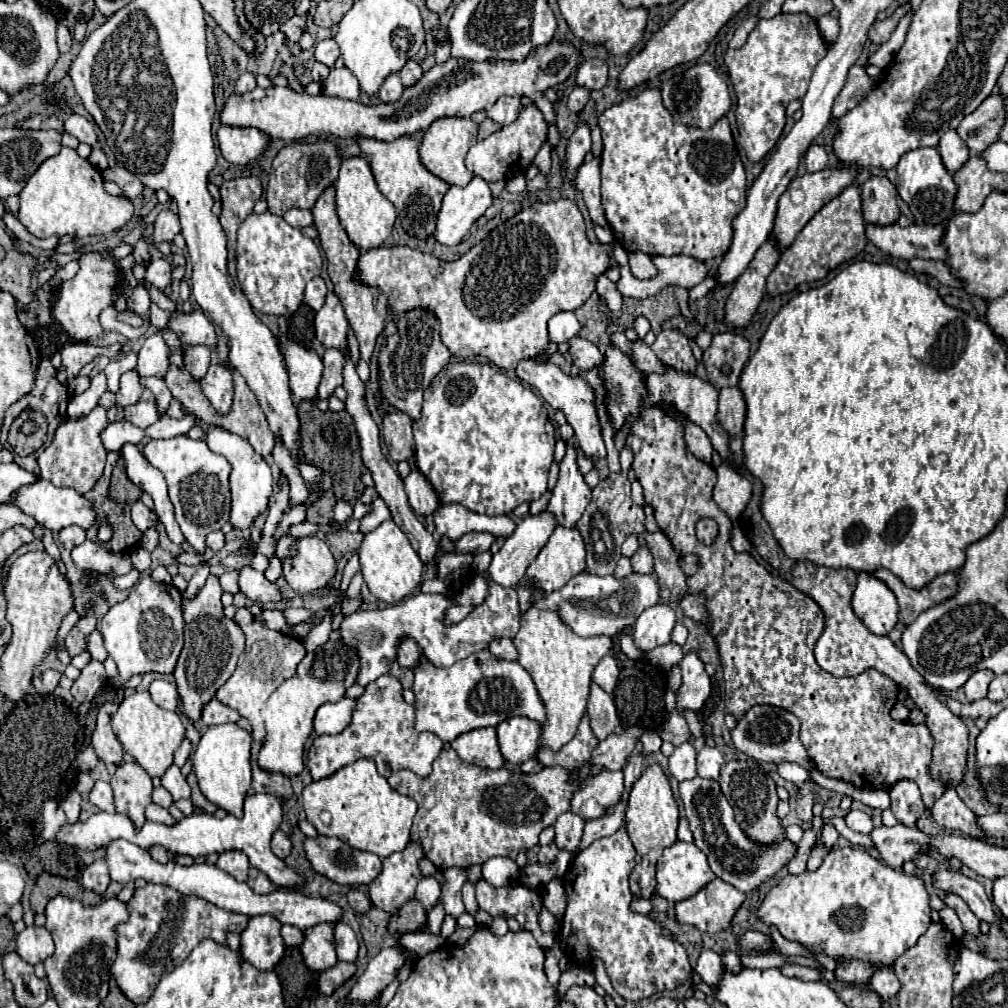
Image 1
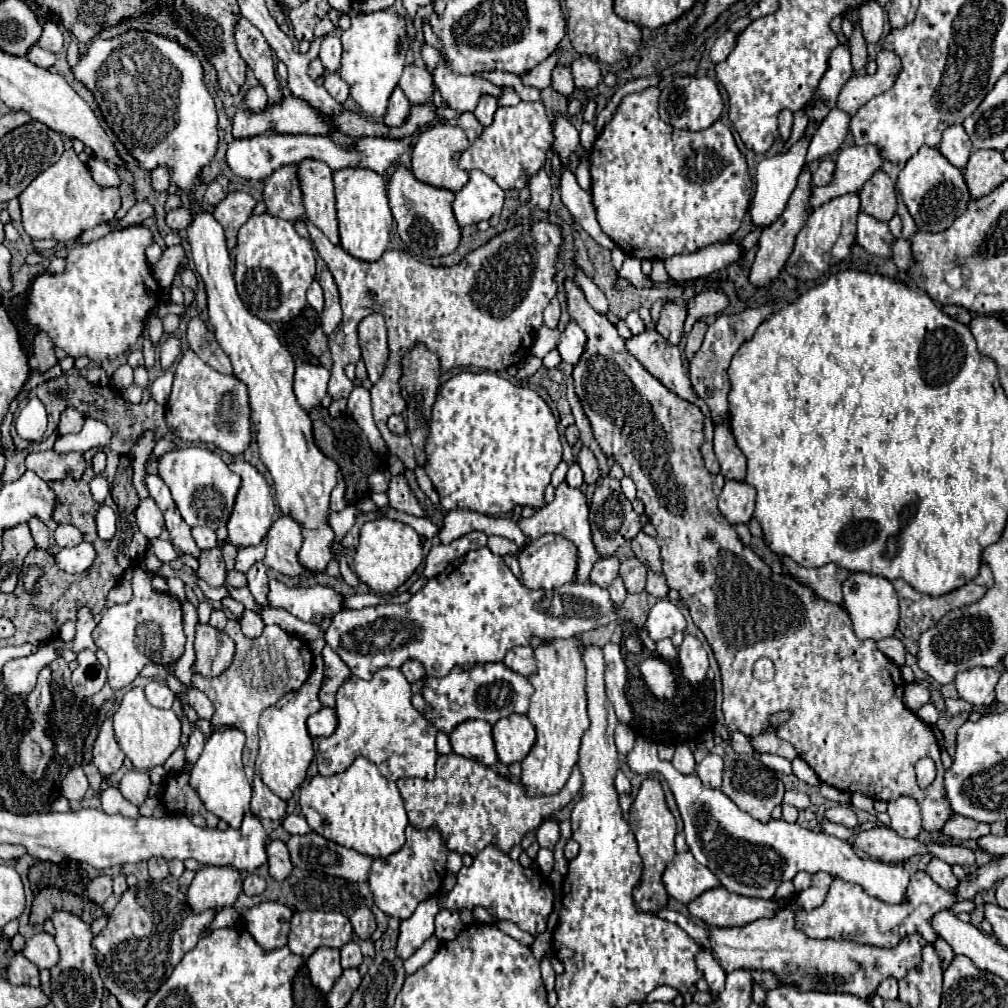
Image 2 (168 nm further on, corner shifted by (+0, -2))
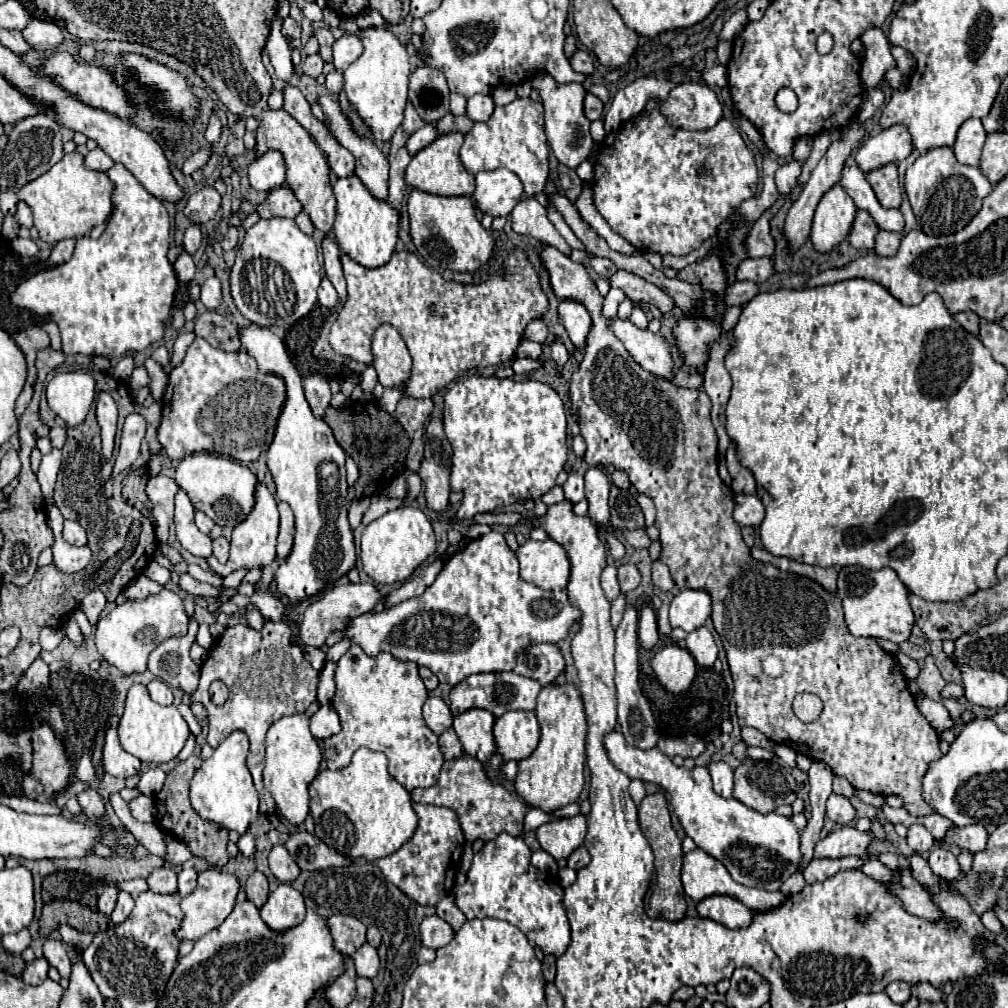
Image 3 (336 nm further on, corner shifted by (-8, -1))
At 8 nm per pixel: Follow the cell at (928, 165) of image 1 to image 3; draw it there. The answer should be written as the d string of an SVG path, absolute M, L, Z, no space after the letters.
M930 148L906 170L904 180L918 226L928 236L946 236L964 228L982 208L982 200L992 192L992 184L980 168L958 164L952 148Z

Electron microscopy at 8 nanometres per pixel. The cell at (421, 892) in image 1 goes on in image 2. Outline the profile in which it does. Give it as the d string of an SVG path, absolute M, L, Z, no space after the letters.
M442 891L436 893L436 897L428 897L428 901L422 901L416 907L410 919L400 923L396 955L402 961L414 955L414 951L420 949L422 943L434 933L434 917L436 913L440 913L440 897L442 897Z

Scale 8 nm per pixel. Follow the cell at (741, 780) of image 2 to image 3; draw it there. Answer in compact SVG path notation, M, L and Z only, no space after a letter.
M744 760L734 772L734 798L760 814L768 814L774 812L776 806L796 800L796 782L790 768L778 760Z

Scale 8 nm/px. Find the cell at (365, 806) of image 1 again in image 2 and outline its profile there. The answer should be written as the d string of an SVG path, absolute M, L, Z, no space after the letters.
M358 757L344 773L332 777L316 775L300 789L300 807L312 831L362 855L388 857L404 845L404 829L408 825L404 799L396 783L382 777L378 767L366 757Z

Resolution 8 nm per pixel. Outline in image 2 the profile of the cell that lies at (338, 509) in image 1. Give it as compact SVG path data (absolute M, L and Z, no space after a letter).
M340 477L340 481L338 481L338 485L334 487L334 491L332 491L332 497L330 497L330 509L332 511L342 511L344 507L346 507L346 501L344 501L344 481L342 481L342 477Z

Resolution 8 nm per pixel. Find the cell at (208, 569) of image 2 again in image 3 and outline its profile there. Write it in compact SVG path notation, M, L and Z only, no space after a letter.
M220 536L220 538L216 538L214 542L212 542L212 546L214 546L214 556L220 560L220 562L226 562L228 560L228 540L224 538L224 536Z

